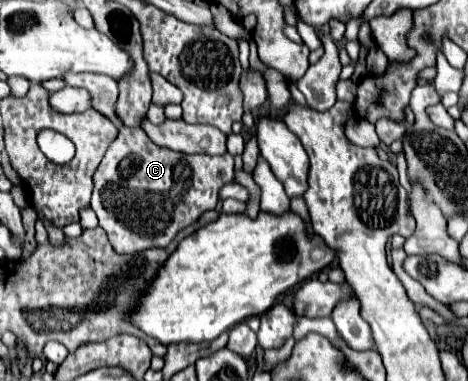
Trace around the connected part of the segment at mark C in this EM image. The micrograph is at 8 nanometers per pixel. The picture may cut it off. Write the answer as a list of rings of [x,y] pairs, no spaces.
[[[125,128],[119,130],[117,140],[109,146],[105,158],[101,160],[95,176],[95,188],[91,196],[91,208],[99,218],[99,226],[107,232],[111,246],[121,254],[133,254],[147,248],[165,248],[169,246],[177,232],[197,222],[197,218],[217,204],[217,192],[223,184],[233,182],[233,156],[187,156],[173,150],[155,146],[143,130]]]

